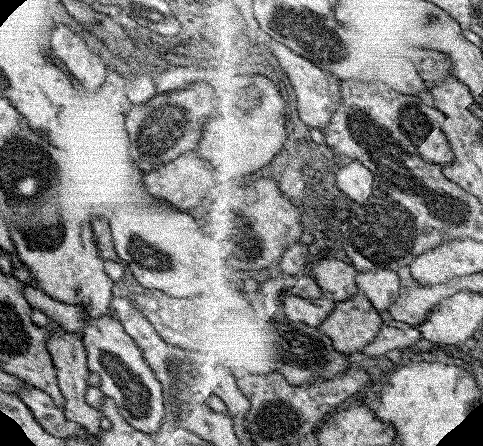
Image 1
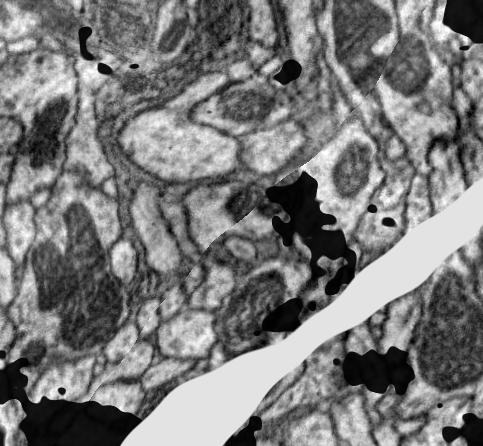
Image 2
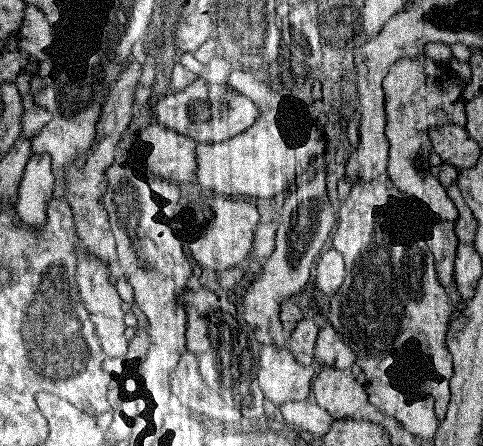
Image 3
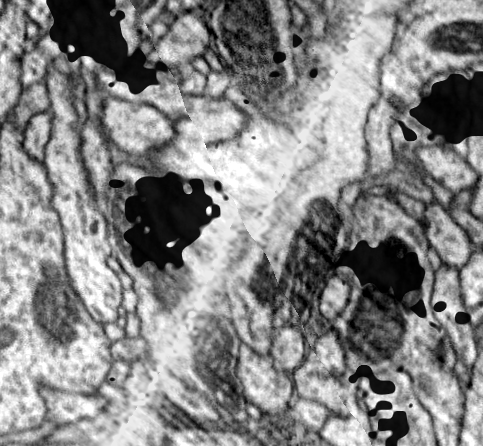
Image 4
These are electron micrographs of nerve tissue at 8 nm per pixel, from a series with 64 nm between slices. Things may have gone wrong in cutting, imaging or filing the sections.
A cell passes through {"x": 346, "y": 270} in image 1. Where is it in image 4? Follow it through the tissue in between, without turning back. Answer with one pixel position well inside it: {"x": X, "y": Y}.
{"x": 286, "y": 350}

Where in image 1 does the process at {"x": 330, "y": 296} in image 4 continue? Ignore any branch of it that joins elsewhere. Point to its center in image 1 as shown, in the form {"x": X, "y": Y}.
{"x": 354, "y": 178}

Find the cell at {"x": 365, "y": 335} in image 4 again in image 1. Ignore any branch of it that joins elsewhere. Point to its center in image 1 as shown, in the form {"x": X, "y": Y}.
{"x": 396, "y": 207}

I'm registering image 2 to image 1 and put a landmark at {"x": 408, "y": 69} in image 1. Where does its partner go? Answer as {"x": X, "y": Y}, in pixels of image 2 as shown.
{"x": 7, "y": 221}

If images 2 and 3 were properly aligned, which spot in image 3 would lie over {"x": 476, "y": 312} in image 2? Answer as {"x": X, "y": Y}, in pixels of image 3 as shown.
{"x": 31, "y": 305}

